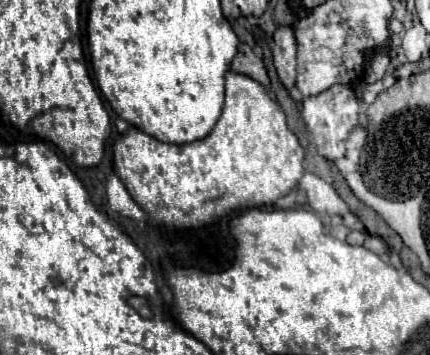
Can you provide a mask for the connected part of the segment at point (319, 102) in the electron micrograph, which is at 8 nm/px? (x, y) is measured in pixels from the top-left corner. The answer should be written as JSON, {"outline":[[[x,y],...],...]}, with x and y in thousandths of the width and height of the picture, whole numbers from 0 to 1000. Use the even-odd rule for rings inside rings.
{"outline":[[[781,237],[767,254],[707,282],[702,332],[707,332],[712,361],[721,366],[721,377],[730,389],[740,434],[749,445],[781,456],[781,451],[805,439],[805,394],[809,394],[814,372],[833,355],[833,321],[837,321],[837,282],[814,242]]]}

